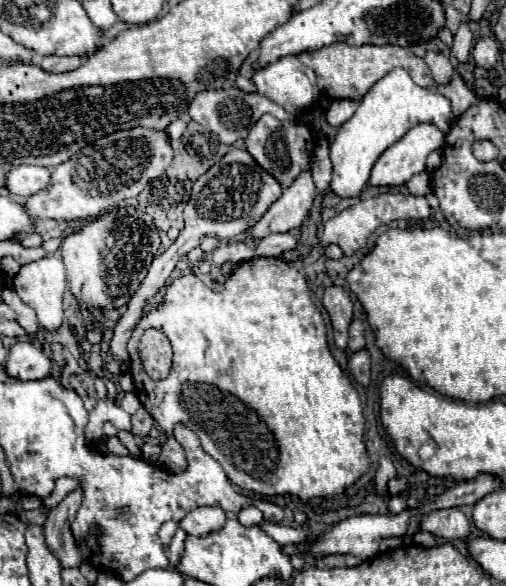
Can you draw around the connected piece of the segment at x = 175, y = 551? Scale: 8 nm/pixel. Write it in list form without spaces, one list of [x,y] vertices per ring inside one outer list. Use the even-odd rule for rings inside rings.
[[[178,528],[176,534],[174,534],[174,538],[172,538],[172,542],[170,542],[170,546],[166,548],[166,556],[168,556],[168,560],[170,560],[172,566],[176,566],[180,554],[184,550],[184,538],[186,538],[186,532]]]

